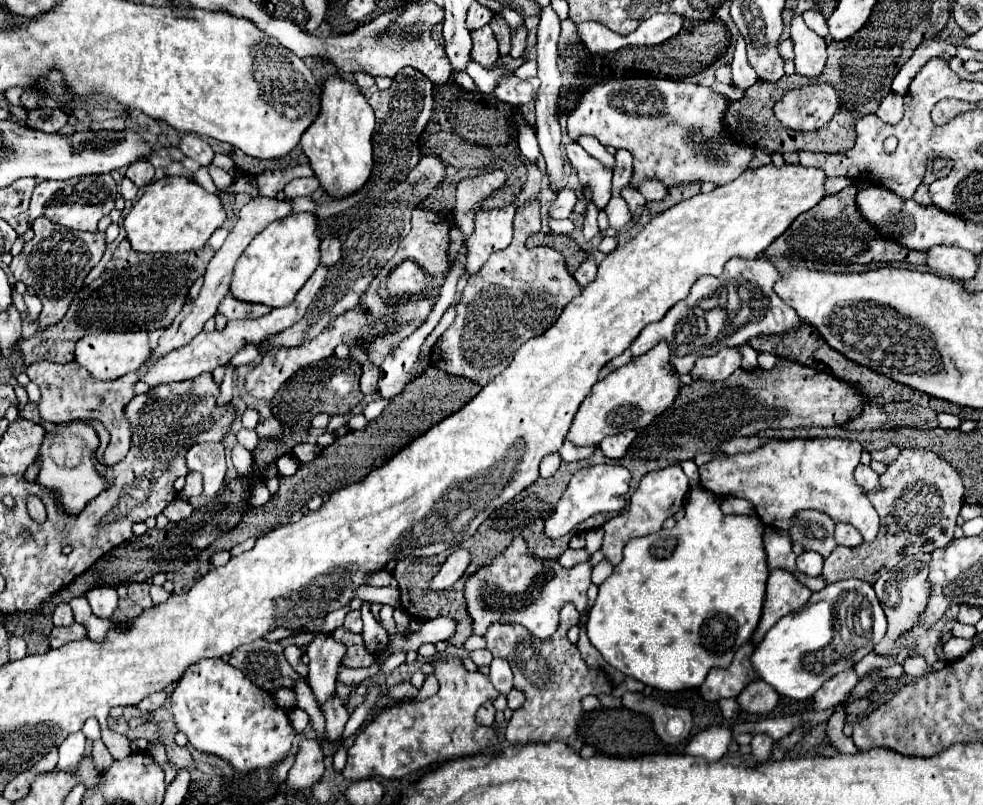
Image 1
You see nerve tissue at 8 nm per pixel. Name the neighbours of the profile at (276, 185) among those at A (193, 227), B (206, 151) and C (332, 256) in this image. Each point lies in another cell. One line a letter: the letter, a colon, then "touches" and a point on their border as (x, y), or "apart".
A: apart
B: apart
C: apart

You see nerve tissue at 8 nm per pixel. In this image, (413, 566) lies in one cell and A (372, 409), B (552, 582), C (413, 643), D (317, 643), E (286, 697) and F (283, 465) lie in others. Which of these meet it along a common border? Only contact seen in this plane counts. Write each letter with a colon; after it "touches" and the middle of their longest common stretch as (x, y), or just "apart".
A: apart
B: touches (466, 605)
C: touches (451, 618)
D: apart
E: apart
F: apart

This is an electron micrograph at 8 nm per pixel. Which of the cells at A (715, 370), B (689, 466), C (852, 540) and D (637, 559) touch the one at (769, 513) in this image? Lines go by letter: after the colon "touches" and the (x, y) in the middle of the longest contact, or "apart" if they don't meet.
A: apart
B: touches (698, 476)
C: touches (854, 527)
D: touches (710, 491)

